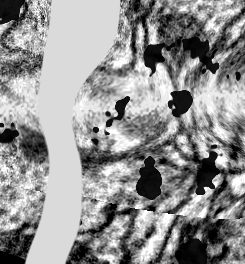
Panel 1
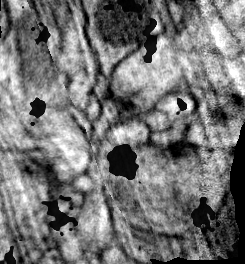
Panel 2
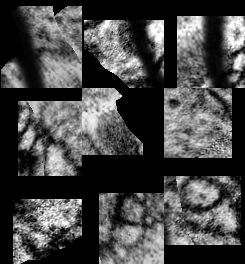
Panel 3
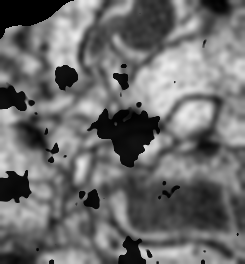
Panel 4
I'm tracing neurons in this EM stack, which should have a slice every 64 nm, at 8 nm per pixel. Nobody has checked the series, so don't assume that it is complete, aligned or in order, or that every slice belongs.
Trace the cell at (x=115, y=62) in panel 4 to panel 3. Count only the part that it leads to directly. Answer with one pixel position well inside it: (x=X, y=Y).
(x=236, y=28)

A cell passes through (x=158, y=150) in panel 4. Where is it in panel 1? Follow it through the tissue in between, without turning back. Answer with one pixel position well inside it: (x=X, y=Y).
(x=115, y=141)

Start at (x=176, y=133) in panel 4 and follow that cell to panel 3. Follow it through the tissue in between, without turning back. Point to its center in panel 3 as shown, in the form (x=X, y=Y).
(x=205, y=197)

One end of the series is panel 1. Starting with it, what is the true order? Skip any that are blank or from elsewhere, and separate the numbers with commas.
1, 3, 2, 4

